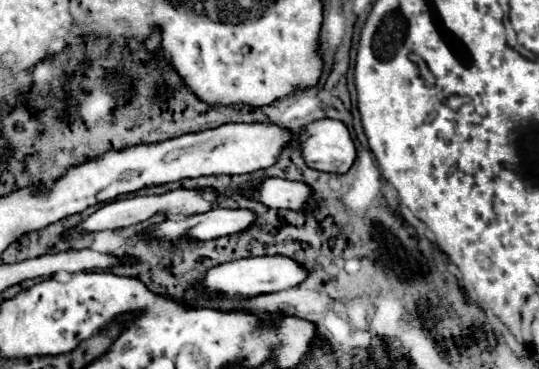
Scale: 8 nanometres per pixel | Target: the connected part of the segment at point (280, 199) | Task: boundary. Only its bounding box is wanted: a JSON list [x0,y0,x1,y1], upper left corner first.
[250,179,312,211]

